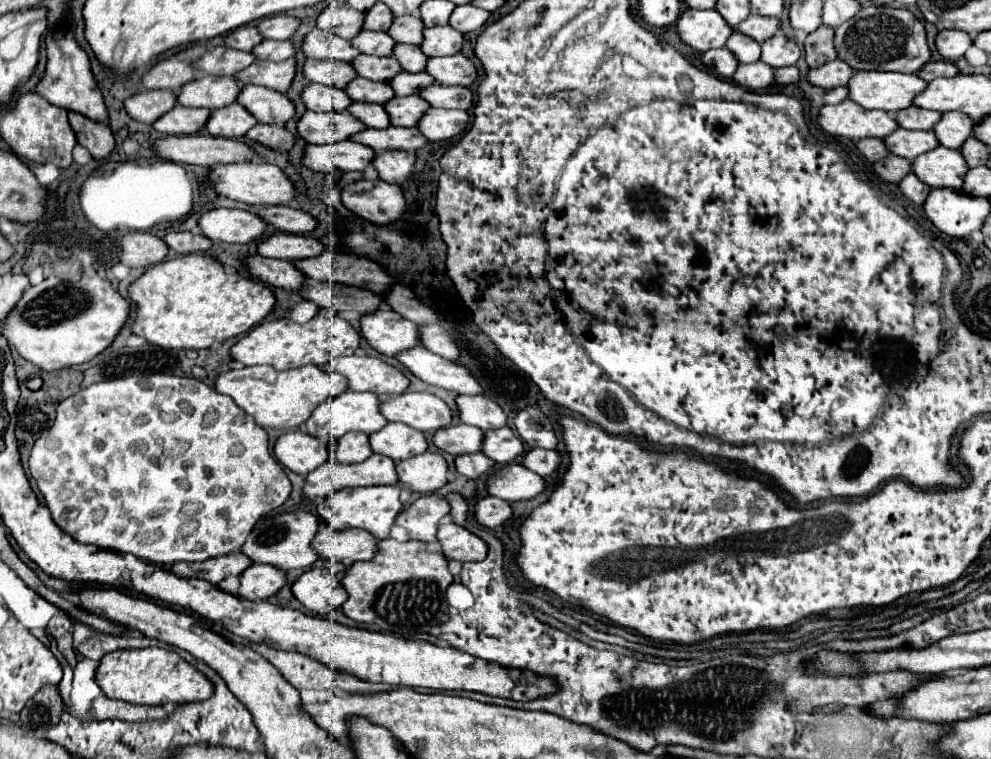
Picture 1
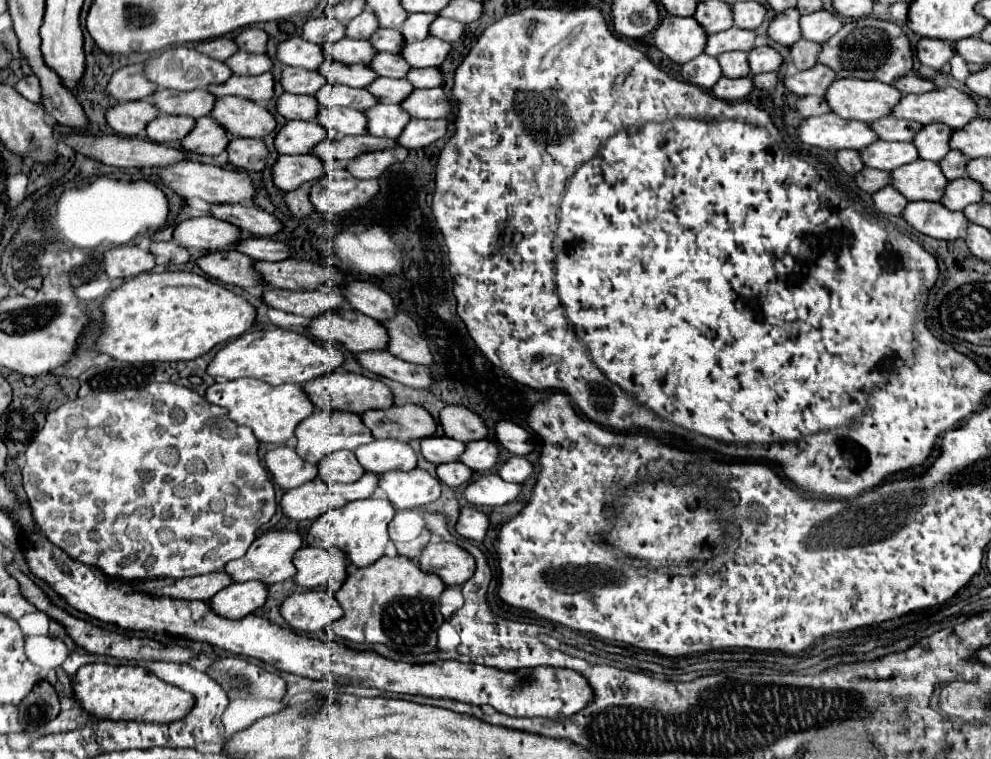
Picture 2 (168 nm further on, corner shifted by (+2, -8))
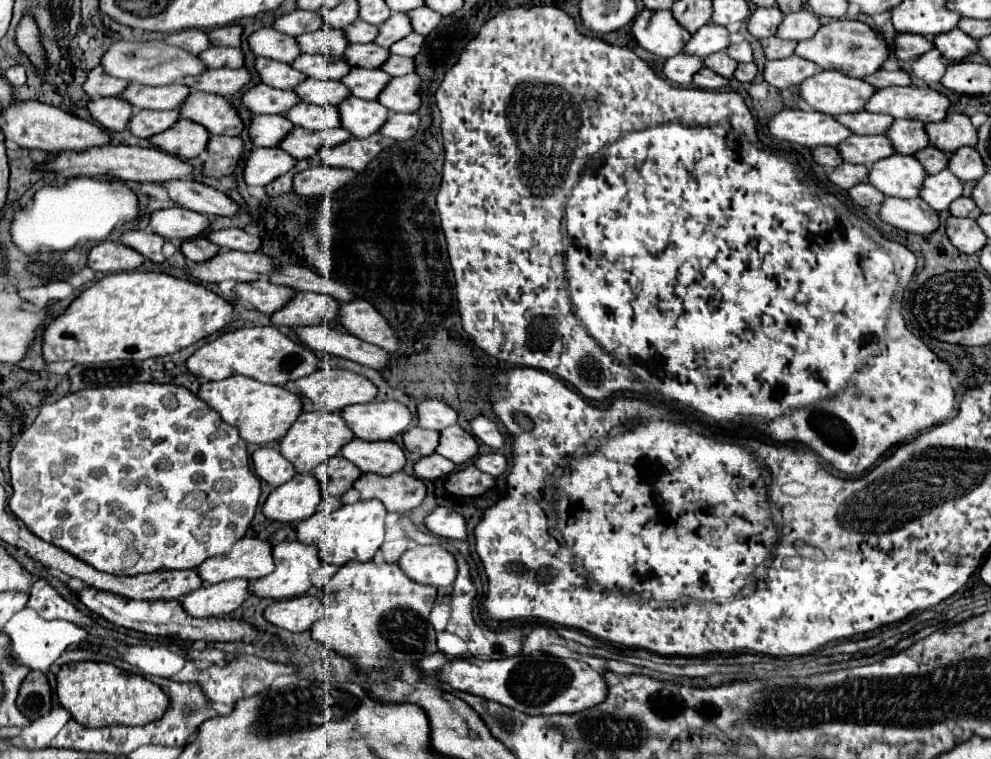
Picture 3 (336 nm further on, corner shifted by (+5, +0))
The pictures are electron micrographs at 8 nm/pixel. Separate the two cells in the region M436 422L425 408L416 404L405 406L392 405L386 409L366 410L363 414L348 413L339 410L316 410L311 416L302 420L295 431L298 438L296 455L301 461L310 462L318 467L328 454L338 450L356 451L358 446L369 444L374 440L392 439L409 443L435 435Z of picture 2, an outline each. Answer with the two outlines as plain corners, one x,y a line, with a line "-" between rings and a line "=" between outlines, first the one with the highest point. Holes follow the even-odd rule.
416,404
366,410
360,415
360,420
375,440
392,439
409,443
411,440
421,441
437,432
434,418
=
316,409
311,416
298,424
295,437
298,438
298,444
295,447
296,455
300,456
301,461
310,462
317,467
328,454
335,453
338,450
356,451
358,446
369,444
369,442
375,440
370,430
362,424
359,414
339,410

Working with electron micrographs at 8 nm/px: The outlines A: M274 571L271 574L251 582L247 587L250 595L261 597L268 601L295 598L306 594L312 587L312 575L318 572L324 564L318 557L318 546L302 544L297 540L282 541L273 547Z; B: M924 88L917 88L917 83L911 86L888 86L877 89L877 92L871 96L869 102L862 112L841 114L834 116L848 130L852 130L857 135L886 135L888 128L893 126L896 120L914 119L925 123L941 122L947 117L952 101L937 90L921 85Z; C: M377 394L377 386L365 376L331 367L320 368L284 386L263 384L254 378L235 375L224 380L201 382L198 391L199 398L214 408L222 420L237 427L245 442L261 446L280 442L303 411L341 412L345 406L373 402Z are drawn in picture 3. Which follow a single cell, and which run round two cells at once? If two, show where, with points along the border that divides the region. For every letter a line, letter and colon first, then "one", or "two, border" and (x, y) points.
A: one
B: two, border (864, 109), (869, 112), (885, 113), (896, 119)
C: two, border (283, 387), (293, 391), (301, 399), (301, 408), (303, 410)

